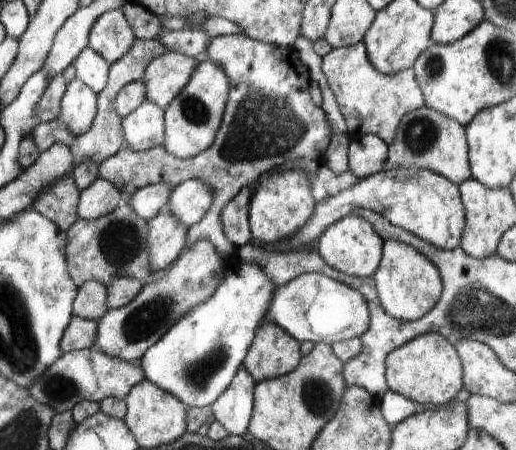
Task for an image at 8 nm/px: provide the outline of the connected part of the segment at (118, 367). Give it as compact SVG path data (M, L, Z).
M92 347L62 354L27 390L37 402L50 406L55 414L61 414L71 411L82 400L101 402L109 397L124 400L130 390L144 379L145 375L140 364L128 363L122 358L113 358Z

